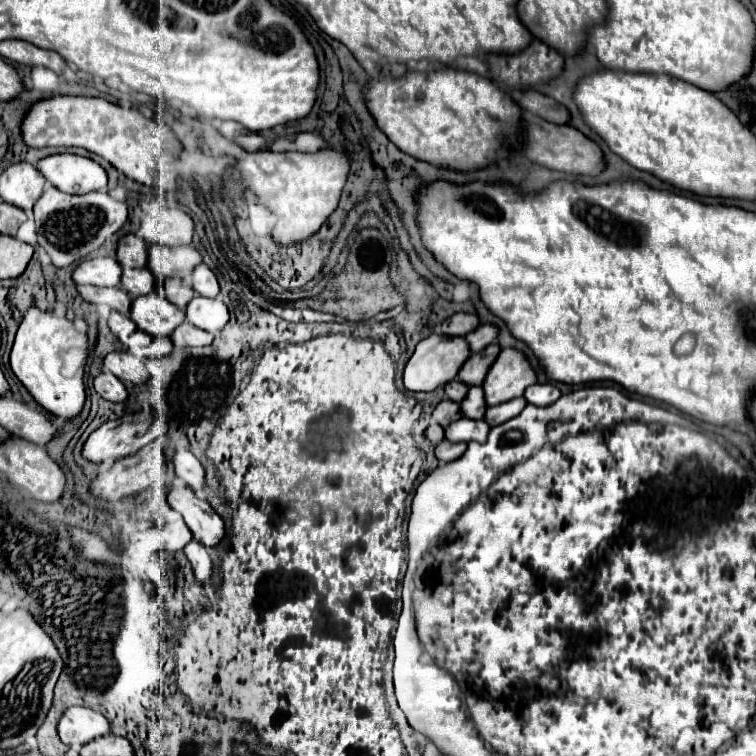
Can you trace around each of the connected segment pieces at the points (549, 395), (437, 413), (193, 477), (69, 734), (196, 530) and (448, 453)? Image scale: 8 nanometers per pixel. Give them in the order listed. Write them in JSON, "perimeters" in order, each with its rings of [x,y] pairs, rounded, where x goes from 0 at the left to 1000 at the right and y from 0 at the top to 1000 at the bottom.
{"perimeters":[[[[705,508],[694,516],[694,529],[708,537],[726,537],[742,524],[739,513],[731,508]]],[[[586,529],[586,532],[581,532],[581,534],[575,537],[575,542],[573,542],[573,558],[578,558],[578,561],[586,563],[586,566],[591,566],[597,558],[607,556],[610,550],[612,550],[612,548],[610,548],[610,540],[607,540],[607,534],[599,532],[599,529]]],[[[237,593],[237,595],[229,598],[226,608],[229,608],[231,627],[234,627],[245,640],[250,640],[258,651],[269,648],[269,640],[271,640],[271,622],[269,622],[266,611],[255,603],[253,595]]],[[[112,934],[89,937],[75,958],[75,971],[89,987],[115,984],[118,979],[144,968],[144,955],[134,942]]],[[[250,643],[224,646],[224,669],[239,677],[255,709],[274,725],[284,722],[295,712],[295,688],[276,669],[276,664],[261,659]]],[[[586,582],[583,587],[578,587],[575,593],[575,603],[583,614],[591,614],[591,611],[599,611],[604,608],[607,603],[612,603],[612,598],[618,595],[618,587],[615,585],[607,585],[607,587],[599,587],[594,582]]]]}

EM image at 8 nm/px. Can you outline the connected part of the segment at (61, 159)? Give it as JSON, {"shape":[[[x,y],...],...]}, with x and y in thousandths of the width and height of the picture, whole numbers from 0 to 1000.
{"shape":[[[67,204],[52,212],[49,225],[91,257],[112,257],[142,246],[142,228],[126,212],[104,204]]]}

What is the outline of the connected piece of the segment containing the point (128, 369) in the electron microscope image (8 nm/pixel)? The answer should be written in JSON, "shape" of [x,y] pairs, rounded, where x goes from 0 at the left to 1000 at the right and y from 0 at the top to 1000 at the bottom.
{"shape":[[[144,466],[136,476],[139,487],[147,489],[157,503],[171,503],[176,508],[189,508],[194,505],[197,495],[192,489],[192,484],[187,481],[187,476],[181,476],[179,471],[168,468],[168,466]]]}

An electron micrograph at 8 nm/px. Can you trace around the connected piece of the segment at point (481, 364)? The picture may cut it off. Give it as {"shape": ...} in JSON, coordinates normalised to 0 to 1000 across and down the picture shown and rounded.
{"shape":[[[647,455],[642,463],[623,468],[618,474],[618,479],[610,484],[604,500],[618,511],[636,511],[644,489],[649,487],[655,474],[660,471],[660,463],[663,463],[660,455]]]}

